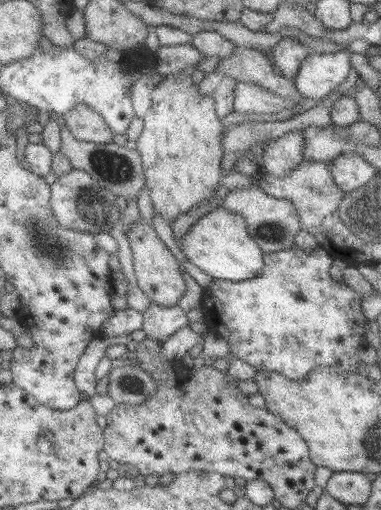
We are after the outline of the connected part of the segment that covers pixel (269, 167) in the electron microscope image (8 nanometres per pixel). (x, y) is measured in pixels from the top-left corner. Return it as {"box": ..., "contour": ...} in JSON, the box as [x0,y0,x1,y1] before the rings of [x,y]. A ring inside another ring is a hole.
{"box":[260,131,303,177],"contour":[[[301,131],[286,132],[277,139],[266,142],[261,150],[260,170],[275,177],[283,177],[296,168],[303,160],[303,136]]]}

